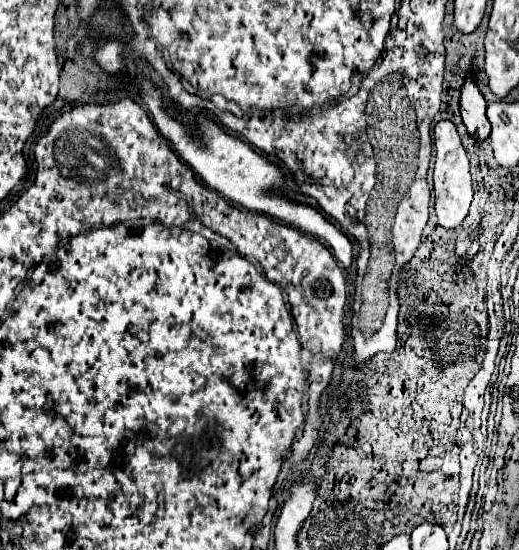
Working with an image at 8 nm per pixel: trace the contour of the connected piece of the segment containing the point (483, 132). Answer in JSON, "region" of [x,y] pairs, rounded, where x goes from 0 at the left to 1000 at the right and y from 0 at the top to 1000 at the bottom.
{"region":[[[908,127],[888,160],[888,215],[904,244],[923,255],[934,255],[946,240],[942,218],[934,211],[934,196],[938,196],[938,185],[915,149],[915,127]]]}

